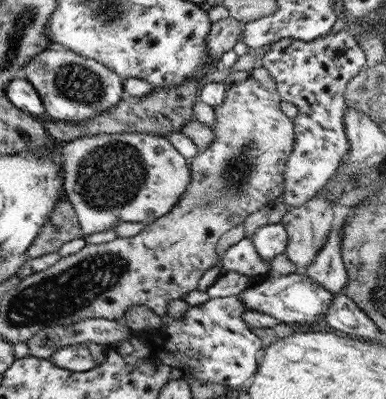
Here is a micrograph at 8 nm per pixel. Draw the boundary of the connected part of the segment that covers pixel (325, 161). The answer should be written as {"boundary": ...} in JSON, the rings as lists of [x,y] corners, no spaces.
{"boundary":[[[347,28],[309,41],[277,40],[261,58],[261,65],[274,79],[275,89],[281,101],[292,103],[298,111],[292,119],[294,142],[289,158],[285,161],[284,188],[281,195],[288,209],[299,207],[311,199],[315,195],[315,190],[325,185],[334,175],[341,158],[345,157],[348,141],[343,129],[343,118],[347,108],[344,104],[344,93],[347,82],[364,67],[364,63],[365,55]]]}

